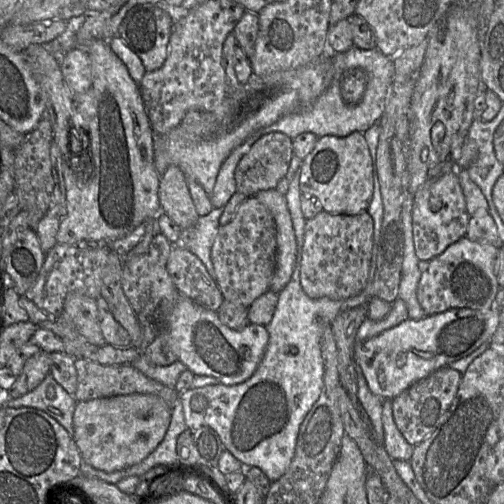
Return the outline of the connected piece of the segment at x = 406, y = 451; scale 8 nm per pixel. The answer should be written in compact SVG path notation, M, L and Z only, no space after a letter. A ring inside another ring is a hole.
M384 400L382 408L382 422L384 428L383 447L393 460L409 461L414 446L409 444L399 431L392 410L392 400Z

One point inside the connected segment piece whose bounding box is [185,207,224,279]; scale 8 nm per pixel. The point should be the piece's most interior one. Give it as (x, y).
(205, 230)

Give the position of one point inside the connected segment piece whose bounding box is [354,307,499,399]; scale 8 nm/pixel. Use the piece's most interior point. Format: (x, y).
(391, 362)

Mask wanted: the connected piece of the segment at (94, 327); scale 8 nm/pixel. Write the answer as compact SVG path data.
M69 293L63 305L76 331L91 344L103 346L106 344L98 321L96 300L79 293Z

